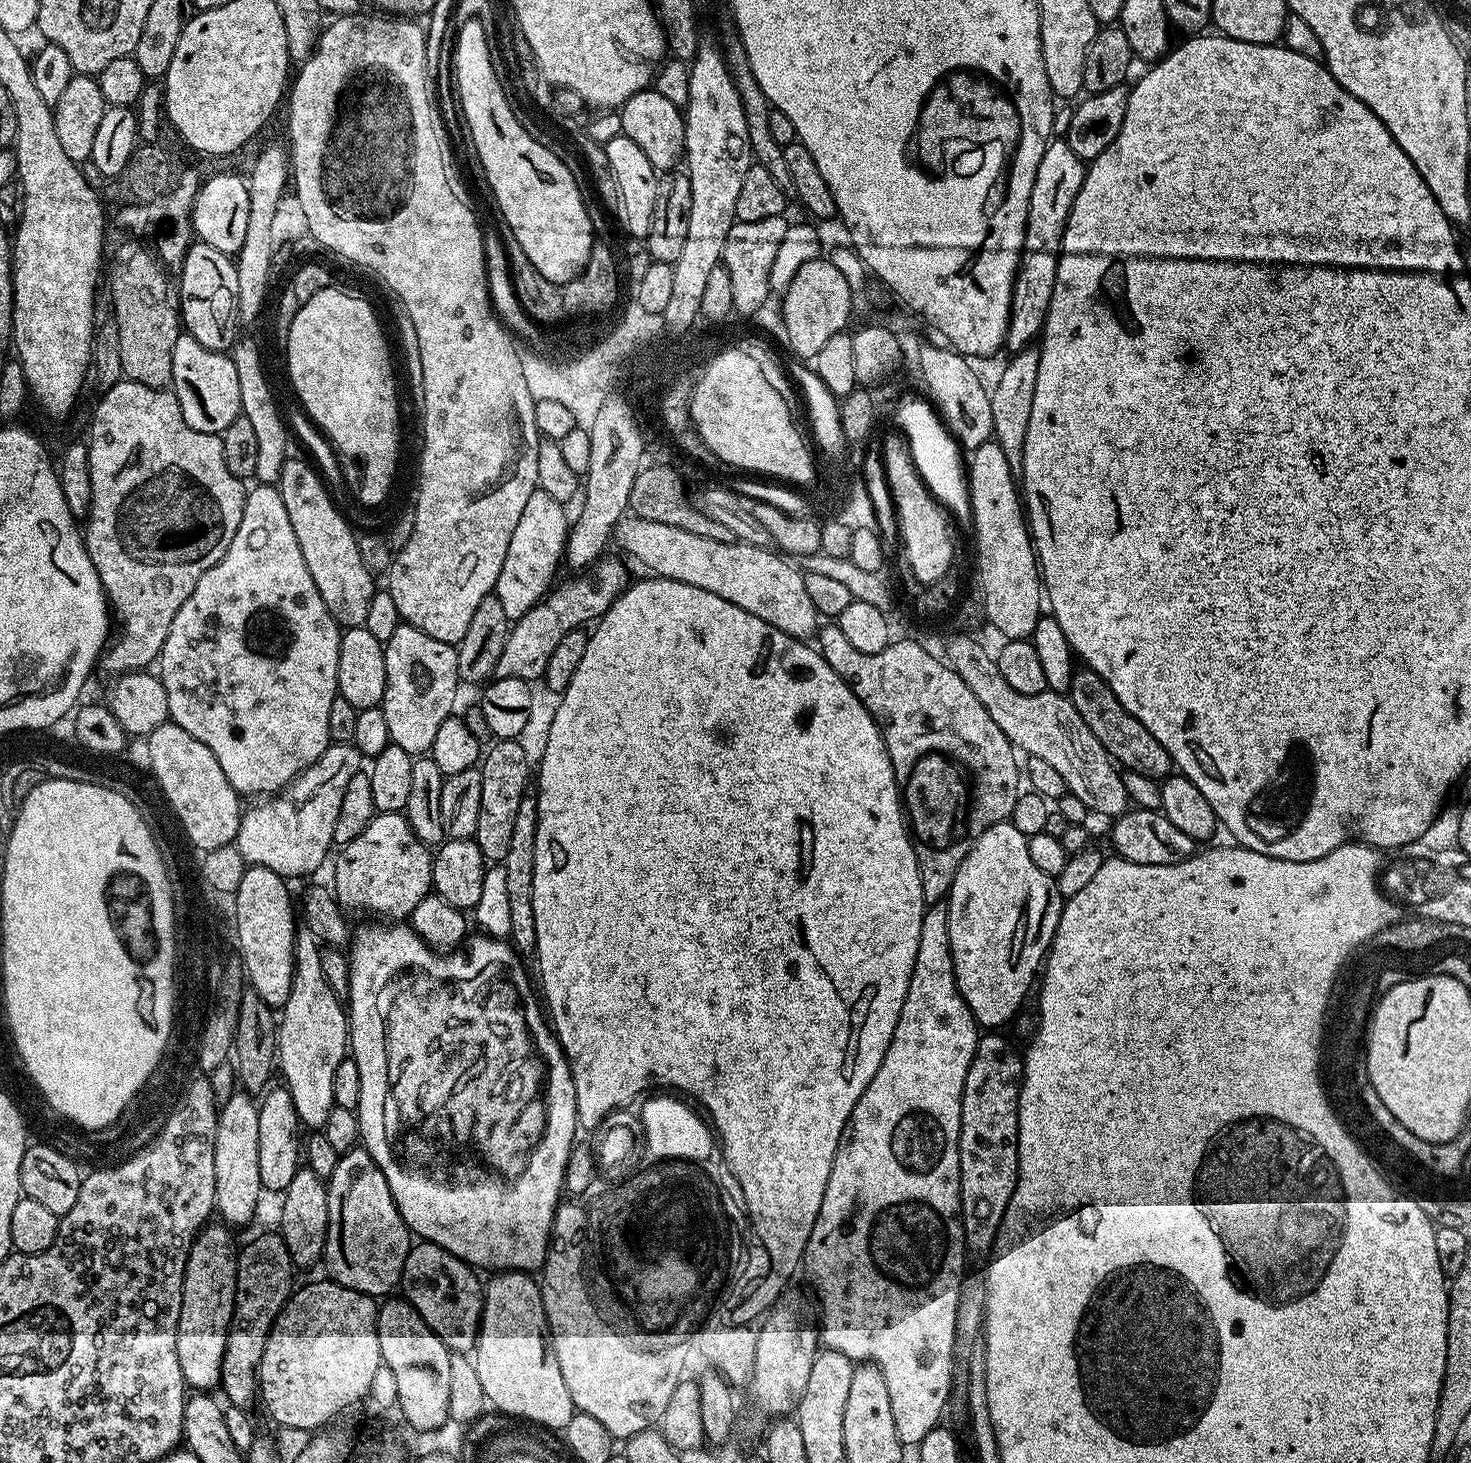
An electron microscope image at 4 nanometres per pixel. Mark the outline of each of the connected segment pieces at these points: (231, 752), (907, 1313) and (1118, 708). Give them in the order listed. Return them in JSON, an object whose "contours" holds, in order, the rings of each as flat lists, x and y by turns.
{"contours":[[[257,483,255,487,253,492,251,489,245,495,242,522,238,522,238,534,234,534,234,542,230,542,223,558,210,566,210,570,206,570,202,578,198,578,190,598,186,598,186,602,182,602,182,606,174,614,174,622,170,622,170,634,166,634,166,642,158,657,158,675,166,690,171,723,182,726,186,734,194,734,194,738,198,738,202,746,210,746,230,786,234,786,240,794,276,794,287,788,328,749,330,702,334,702,338,694,336,679,342,628,332,617,330,610,326,610,326,602,322,602,322,594,318,594,318,586,314,586,314,578,310,578,310,570,306,570,306,558,302,558,302,546,298,546,298,538,294,538,294,526,290,526,290,514,286,514,286,502,282,502,279,487,261,483]],[[937,902,937,903,935,903,935,904,929,904,929,905,927,905,927,907,925,907,925,909,924,909,924,917,923,917,923,918,922,918,922,938,918,938,918,954,917,954,917,955,916,955,916,957,915,957,915,958,914,958,914,970,913,970,913,971,912,971,912,977,911,977,911,978,910,978,910,986,909,986,909,987,908,987,908,989,907,989,907,990,906,990,906,998,905,998,905,999,904,999,904,1001,903,1001,903,1002,902,1002,902,1014,898,1014,898,1026,894,1026,894,1034,893,1034,893,1035,892,1035,892,1041,891,1041,891,1042,890,1042,890,1046,889,1046,889,1047,888,1047,888,1049,887,1049,887,1050,886,1050,886,1054,885,1054,885,1055,884,1055,884,1057,883,1057,883,1058,882,1058,882,1066,878,1066,878,1070,877,1070,877,1071,876,1071,876,1073,875,1073,875,1074,874,1074,874,1078,873,1078,873,1079,872,1079,872,1081,871,1081,871,1082,870,1082,870,1083,868,1083,868,1085,867,1085,867,1086,866,1086,866,1090,865,1090,865,1091,864,1091,864,1093,863,1093,863,1094,862,1094,862,1098,858,1098,858,1102,857,1102,857,1103,856,1103,856,1105,855,1105,855,1106,854,1106,854,1110,853,1110,853,1111,852,1111,852,1113,851,1113,851,1114,850,1114,850,1118,849,1118,849,1119,848,1119,848,1121,847,1121,847,1122,846,1122,846,1126,845,1126,845,1127,844,1127,844,1129,843,1129,843,1130,842,1130,842,1134,841,1134,841,1135,840,1135,840,1141,839,1141,839,1142,838,1142,838,1150,837,1150,837,1151,836,1151,836,1153,835,1153,835,1154,834,1154,834,1162,833,1162,833,1163,832,1163,832,1169,831,1169,831,1170,830,1170,830,1178,829,1178,829,1179,828,1179,828,1181,827,1181,827,1182,826,1182,826,1194,825,1194,825,1195,824,1195,824,1197,823,1197,823,1198,822,1198,822,1206,821,1206,821,1207,820,1207,820,1209,819,1209,819,1210,818,1210,818,1218,817,1218,817,1219,816,1219,816,1222,815,1222,815,1224,814,1224,814,1226,813,1226,813,1227,812,1227,812,1230,811,1230,811,1236,810,1236,810,1238,809,1238,809,1239,808,1239,808,1244,807,1244,807,1246,806,1246,806,1248,805,1248,805,1259,804,1259,804,1262,805,1262,805,1265,806,1265,806,1266,807,1266,807,1264,808,1264,808,1265,809,1265,809,1266,810,1266,810,1272,811,1272,811,1274,812,1274,812,1275,813,1275,813,1276,814,1276,814,1280,815,1280,815,1282,816,1282,816,1283,817,1283,817,1284,818,1284,818,1286,819,1286,819,1288,820,1288,820,1308,821,1308,821,1310,822,1310,822,1322,821,1322,821,1324,820,1324,820,1321,819,1321,819,1324,818,1324,818,1328,819,1328,819,1330,818,1330,818,1332,819,1332,819,1335,820,1335,820,1340,821,1340,821,1343,822,1343,822,1344,823,1344,823,1345,826,1345,826,1346,827,1346,827,1347,828,1347,828,1348,830,1348,830,1349,834,1349,834,1350,838,1350,838,1351,839,1351,839,1352,840,1352,840,1353,842,1353,842,1354,846,1354,846,1356,847,1356,847,1357,850,1357,850,1358,851,1358,851,1360,853,1360,853,1361,854,1361,854,1362,861,1362,861,1363,871,1363,871,1364,876,1364,876,1365,877,1365,877,1366,878,1366,878,1368,879,1368,879,1369,880,1369,880,1370,882,1370,882,1376,883,1376,883,1378,885,1378,885,1380,886,1380,886,1390,890,1390,890,1410,894,1410,894,1426,895,1426,895,1427,896,1427,896,1429,897,1429,897,1430,898,1430,898,1438,899,1438,899,1439,900,1439,900,1442,901,1442,901,1444,903,1444,903,1445,905,1445,905,1446,911,1446,911,1444,912,1444,912,1446,919,1446,919,1444,920,1444,920,1443,921,1443,921,1442,922,1442,922,1438,926,1438,926,1434,930,1434,930,1430,934,1430,934,1429,935,1429,935,1428,936,1428,936,1427,937,1427,937,1426,938,1426,938,1425,939,1425,939,1424,940,1424,940,1423,941,1423,941,1420,940,1420,940,1415,942,1415,942,1414,943,1414,943,1412,944,1412,944,1408,945,1408,945,1412,946,1412,946,1405,947,1405,947,1404,948,1404,948,1403,949,1403,949,1400,950,1400,950,1397,951,1397,951,1394,952,1394,952,1374,953,1374,953,1371,954,1371,954,1357,953,1357,953,1355,952,1355,952,1351,953,1351,953,1350,954,1350,954,1322,955,1322,955,1321,956,1321,956,1311,957,1311,957,1310,958,1310,958,1294,959,1294,959,1293,960,1293,960,1285,961,1285,961,1283,962,1283,962,1279,963,1279,963,1277,964,1277,964,1270,962,1270,962,1266,963,1266,963,1264,964,1264,964,1256,965,1256,965,1257,966,1257,966,1249,965,1249,965,1246,964,1246,964,1243,963,1243,963,1228,962,1228,962,1227,961,1227,961,1226,960,1226,960,1115,961,1115,961,1114,962,1114,962,1090,963,1090,963,1089,964,1089,964,1087,965,1087,965,1086,966,1086,966,1070,967,1070,967,1069,968,1069,968,1067,969,1067,969,1066,970,1066,970,1062,971,1062,971,1061,972,1061,972,1059,973,1059,973,1058,974,1058,974,1050,975,1050,975,1049,976,1049,976,1042,977,1042,977,1039,978,1039,978,1025,977,1025,977,1023,976,1023,976,1020,975,1020,975,1019,974,1019,974,1017,972,1017,972,1011,970,1011,970,1009,968,1009,968,1007,967,1007,967,1006,966,1006,966,1002,965,1002,965,1001,964,1001,964,999,963,999,963,998,962,998,962,994,961,994,961,993,960,993,960,991,959,991,959,990,958,990,958,986,957,986,957,985,956,985,956,979,955,979,955,978,954,978,954,962,953,962,953,961,952,961,952,951,951,951,951,950,950,950,950,926,949,926,949,925,948,925,948,905,947,905,947,903,944,903,944,902]],[[1087,666,1081,669,1081,672,1080,669,1073,671,1072,685,1069,686,1067,695,1086,726,1090,728,1091,734,1098,738,1098,742,1112,760,1120,764,1122,762,1125,769,1146,774,1157,782,1173,775,1174,765,1170,754,1161,746,1158,738,1154,738,1154,734,1150,734,1150,730,1146,730,1146,726,1138,722,1138,718,1134,718,1124,709,1122,702,1118,702,1114,690,1110,690,1108,683,1097,672]]]}

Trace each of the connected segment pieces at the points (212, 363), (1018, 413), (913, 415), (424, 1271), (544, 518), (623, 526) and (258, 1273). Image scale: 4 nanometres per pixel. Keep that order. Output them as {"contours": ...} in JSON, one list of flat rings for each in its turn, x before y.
{"contours":[[[182,334,174,343,173,372,170,383,171,391,175,392,178,402,182,406,182,418,196,430,203,432,215,432,217,434,226,430,234,418,241,415,240,395,238,394,238,370,234,370,234,362,231,355,223,352,215,352,202,342,198,342,187,334]],[[1036,346,1021,348,1011,357,1012,361,1000,372,996,385,990,388,990,409,993,419,994,442,1006,454,1006,462,1014,474,1024,471,1026,430,1030,428,1030,410,1034,407,1034,385,1038,383,1040,349]],[[906,396,899,402,894,414,894,420,899,426,897,429,908,441,915,468,932,495,944,505,955,521,957,519,962,527,971,529,972,502,961,447,944,424,937,409,925,397,922,398]],[[413,1243,406,1258,402,1277,403,1299,418,1310,418,1314,430,1326,430,1330,453,1354,468,1354,475,1349,480,1334,480,1315,484,1312,482,1280,475,1276,469,1265,454,1254,442,1250,437,1244]],[[537,490,530,494,518,526,514,526,514,535,506,550,506,562,498,574,494,595,502,606,509,610,527,610,541,603,553,587,552,579,556,576,556,567,565,559,568,542,569,517,564,517,565,505,550,498,550,494]],[[635,514,625,515,616,525,614,540,638,563,645,564,653,577,686,582,698,586,698,590,710,590,710,594,734,602,734,606,746,610,746,614,762,618,762,622,782,630,795,640,807,641,817,635,818,613,814,602,810,602,804,572,771,547,714,542,714,538,702,538,702,534,690,534,690,530,666,526,666,522,650,522]],[[272,1230,244,1249,239,1249,236,1261,236,1308,232,1311,232,1325,222,1358,219,1387,228,1395,227,1403,245,1410,251,1409,252,1399,258,1396,257,1372,268,1332,294,1291,294,1265,284,1237]]]}

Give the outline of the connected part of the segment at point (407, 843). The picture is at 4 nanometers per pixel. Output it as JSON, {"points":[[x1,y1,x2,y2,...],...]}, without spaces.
{"points":[[404,812,377,814,354,842,343,845,339,851,334,893,341,905,361,904,372,912,396,916,392,918,408,918,414,906,433,891,433,853,429,845,418,839]]}

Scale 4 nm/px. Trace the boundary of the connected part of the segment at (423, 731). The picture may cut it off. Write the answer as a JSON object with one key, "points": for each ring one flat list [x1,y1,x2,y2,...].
{"points":[[400,623,394,634,384,644,384,661,386,662,386,690,382,707,386,714,386,726,390,730,391,743,402,746,413,758,427,753,438,735,438,726,446,717,453,715,456,704,456,684,461,683,458,674,458,658,456,648,446,642,438,642,438,638,430,638,430,634,422,634,412,624]]}

